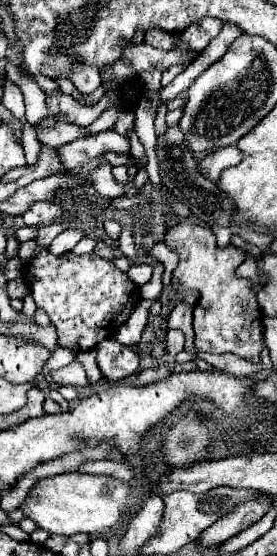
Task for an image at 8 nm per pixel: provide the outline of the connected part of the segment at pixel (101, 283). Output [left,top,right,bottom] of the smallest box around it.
[25,249,139,351]

